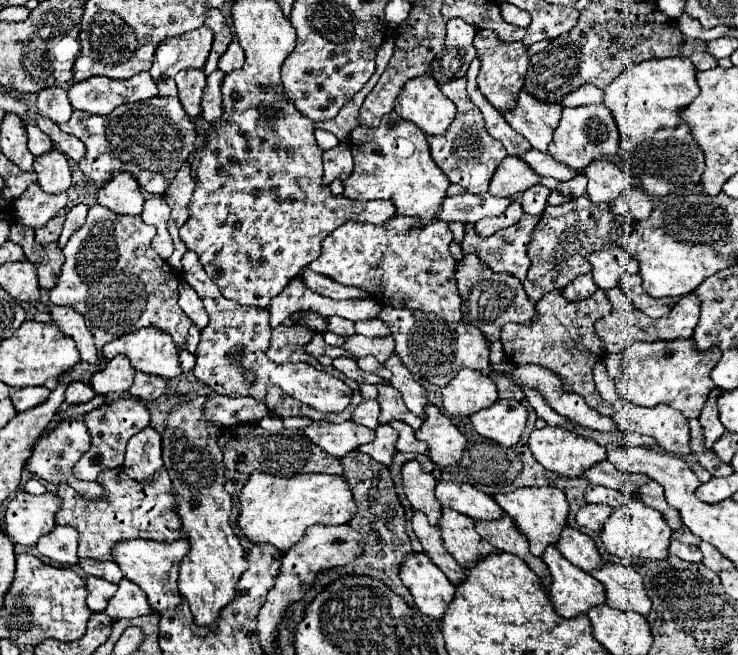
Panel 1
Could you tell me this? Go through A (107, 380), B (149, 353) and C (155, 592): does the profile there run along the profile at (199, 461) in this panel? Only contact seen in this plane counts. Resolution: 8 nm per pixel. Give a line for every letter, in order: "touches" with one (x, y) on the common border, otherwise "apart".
A: apart
B: apart
C: touches (178, 567)

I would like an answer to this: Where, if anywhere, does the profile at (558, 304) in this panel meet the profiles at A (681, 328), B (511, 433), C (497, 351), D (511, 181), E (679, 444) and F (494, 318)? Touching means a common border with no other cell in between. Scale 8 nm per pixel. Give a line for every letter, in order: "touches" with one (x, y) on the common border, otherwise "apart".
A: touches (596, 333)
B: apart
C: touches (503, 349)
D: apart
E: touches (596, 388)
F: touches (509, 323)

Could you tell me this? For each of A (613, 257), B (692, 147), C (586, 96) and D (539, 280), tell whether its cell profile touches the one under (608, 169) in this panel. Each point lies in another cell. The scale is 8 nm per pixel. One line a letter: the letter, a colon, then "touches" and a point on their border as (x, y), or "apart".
A: apart
B: touches (627, 172)
C: apart
D: touches (594, 202)

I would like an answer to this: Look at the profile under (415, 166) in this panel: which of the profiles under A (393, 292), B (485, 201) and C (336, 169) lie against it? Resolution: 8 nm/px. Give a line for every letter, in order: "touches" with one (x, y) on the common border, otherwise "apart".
A: touches (418, 218)
B: touches (440, 207)
C: touches (353, 161)

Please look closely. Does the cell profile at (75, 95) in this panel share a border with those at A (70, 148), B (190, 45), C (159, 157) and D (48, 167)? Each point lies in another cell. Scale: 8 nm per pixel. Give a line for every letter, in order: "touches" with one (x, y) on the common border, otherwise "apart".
A: apart
B: touches (154, 81)
C: touches (114, 109)
D: apart

